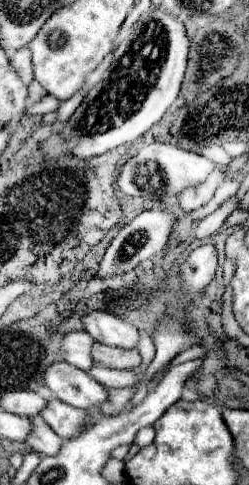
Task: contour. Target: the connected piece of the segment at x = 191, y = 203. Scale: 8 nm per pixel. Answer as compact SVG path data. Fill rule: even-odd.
M215 170L201 186L195 186L195 188L189 188L185 192L179 194L179 206L183 212L193 212L201 206L205 206L211 198L213 198L213 192L217 188L217 180L223 178L223 172L221 170Z

